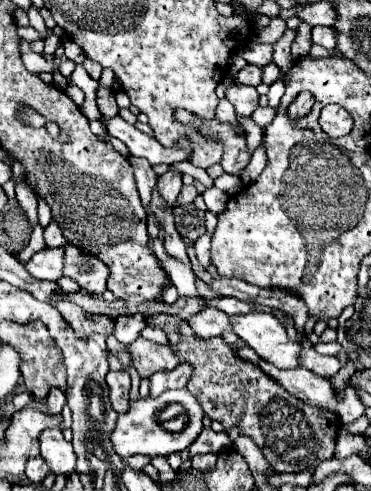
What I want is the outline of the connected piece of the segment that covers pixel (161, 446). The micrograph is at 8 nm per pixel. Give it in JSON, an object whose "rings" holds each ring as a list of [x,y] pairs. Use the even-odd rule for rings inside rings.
{"rings":[[[166,390],[160,398],[138,398],[136,402],[130,402],[130,410],[126,414],[120,414],[118,420],[116,420],[116,428],[112,430],[112,448],[116,450],[116,454],[120,458],[128,458],[128,456],[134,456],[134,454],[150,454],[150,456],[170,456],[172,452],[182,452],[186,450],[194,440],[196,436],[202,432],[202,418],[204,418],[204,412],[200,408],[200,402],[186,390]],[[172,402],[178,402],[184,406],[184,414],[186,414],[186,424],[180,432],[168,432],[164,430],[162,422],[158,420],[160,412],[172,404]]]}

